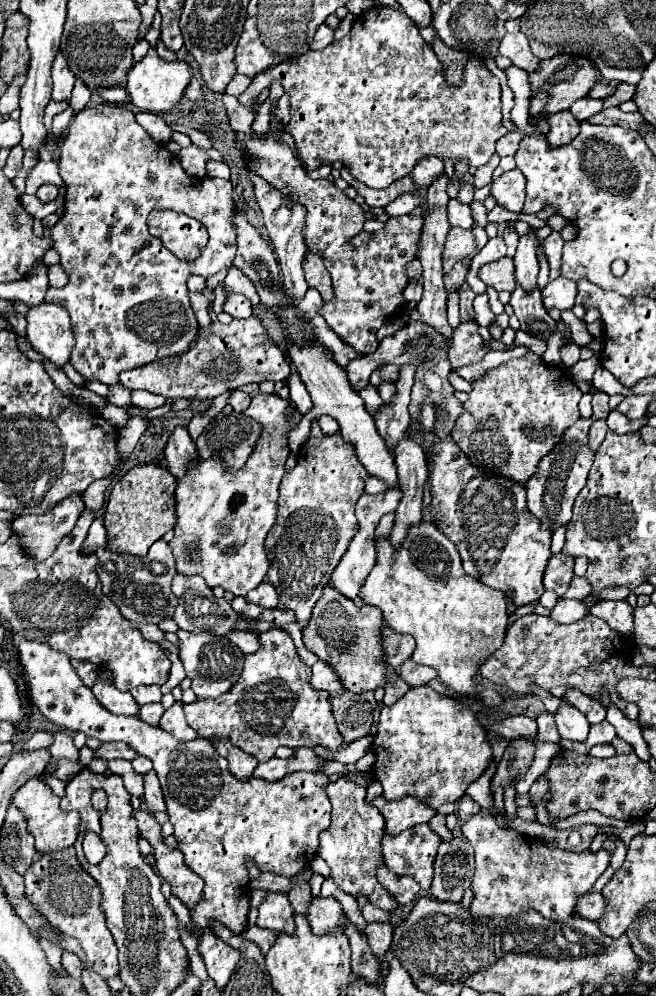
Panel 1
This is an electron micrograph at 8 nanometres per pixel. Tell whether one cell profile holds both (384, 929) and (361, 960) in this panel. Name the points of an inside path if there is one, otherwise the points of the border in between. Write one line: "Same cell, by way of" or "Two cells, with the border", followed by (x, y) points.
Two cells, with the border (365, 933), (366, 938), (368, 939), (368, 944), (372, 949), (372, 952), (376, 955), (377, 959), (382, 960)

